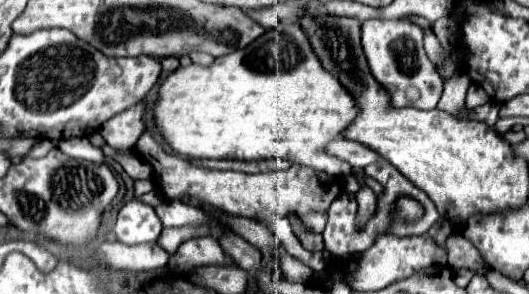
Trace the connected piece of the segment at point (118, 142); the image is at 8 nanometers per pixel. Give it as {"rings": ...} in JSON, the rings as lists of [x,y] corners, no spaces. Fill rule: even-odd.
{"rings":[[[143,102],[135,104],[135,108],[125,110],[123,114],[117,114],[115,118],[107,120],[99,130],[105,138],[105,142],[111,148],[133,148],[139,136],[143,134]]]}

